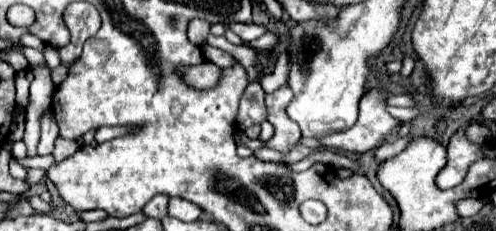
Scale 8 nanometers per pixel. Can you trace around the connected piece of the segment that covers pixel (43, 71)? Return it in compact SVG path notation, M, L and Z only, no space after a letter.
M37 65L29 67L35 75L35 81L31 83L31 103L25 109L25 145L27 145L27 157L37 153L37 143L39 143L39 117L51 107L51 97L53 97L53 81L51 81L51 67Z

